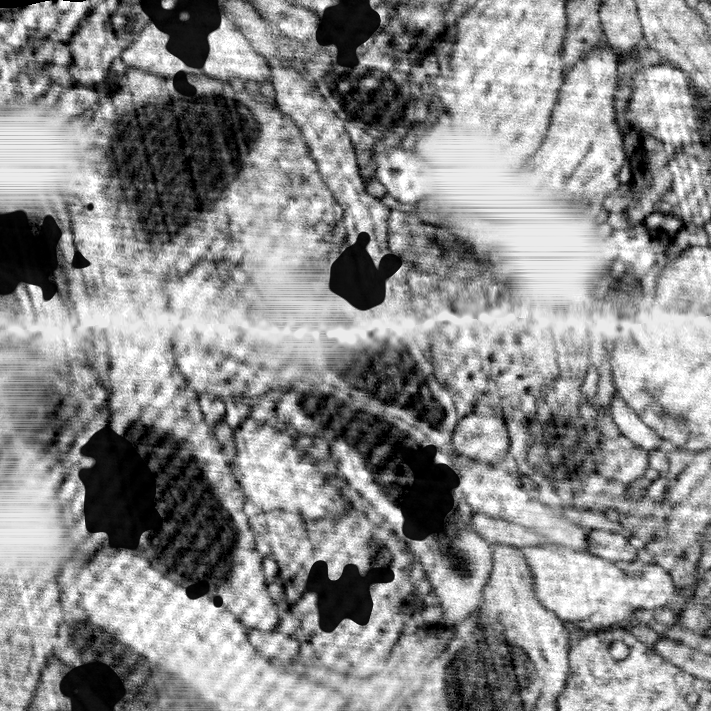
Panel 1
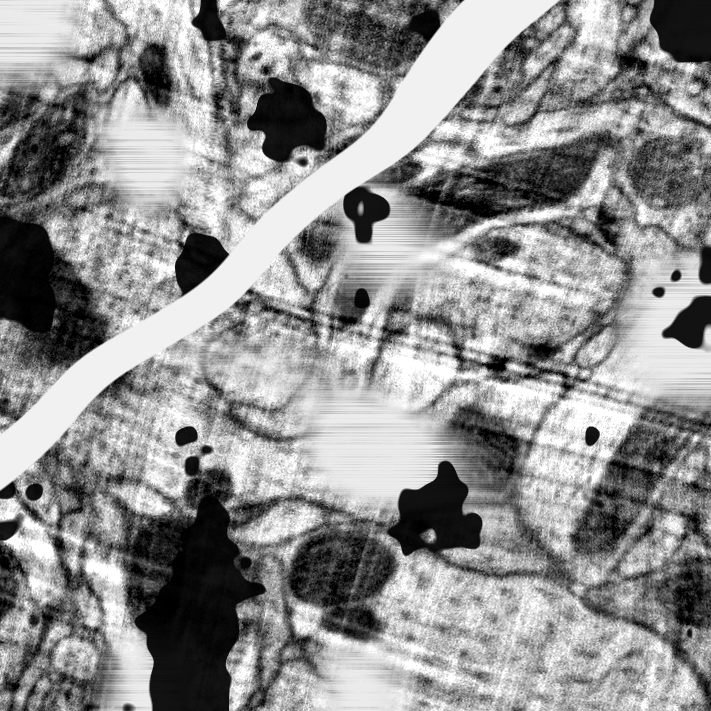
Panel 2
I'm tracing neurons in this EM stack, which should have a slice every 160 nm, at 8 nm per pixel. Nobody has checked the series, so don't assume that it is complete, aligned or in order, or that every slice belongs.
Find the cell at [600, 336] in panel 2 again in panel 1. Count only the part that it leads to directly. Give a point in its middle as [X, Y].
[279, 646]

